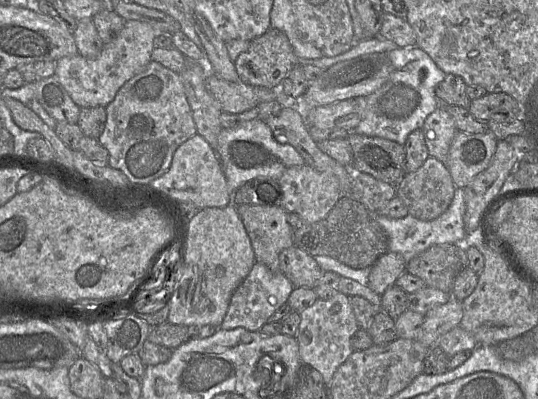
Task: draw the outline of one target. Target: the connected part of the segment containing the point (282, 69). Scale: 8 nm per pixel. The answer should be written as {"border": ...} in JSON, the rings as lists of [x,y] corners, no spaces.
{"border":[[[269,28],[263,35],[250,41],[249,47],[234,61],[240,80],[248,85],[275,88],[296,66],[297,57],[287,36],[280,30]]]}

